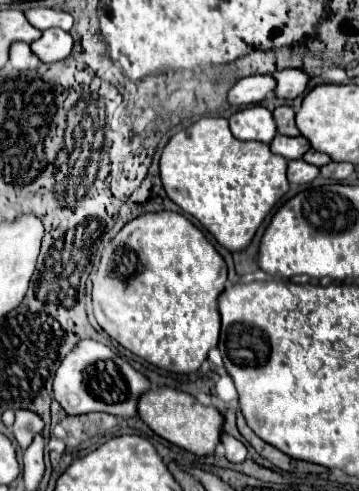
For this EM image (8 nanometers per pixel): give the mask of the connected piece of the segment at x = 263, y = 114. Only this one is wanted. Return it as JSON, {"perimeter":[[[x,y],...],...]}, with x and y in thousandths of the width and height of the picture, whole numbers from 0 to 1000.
{"perimeter":[[[724,212],[652,228],[635,240],[635,248],[641,248],[646,273],[663,285],[719,285],[719,289],[747,293],[769,273],[769,253],[763,253],[758,228]]]}

